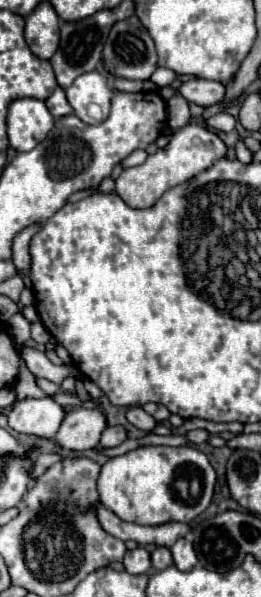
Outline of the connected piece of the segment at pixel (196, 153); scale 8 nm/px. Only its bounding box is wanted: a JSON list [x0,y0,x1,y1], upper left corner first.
[115,123,227,209]

